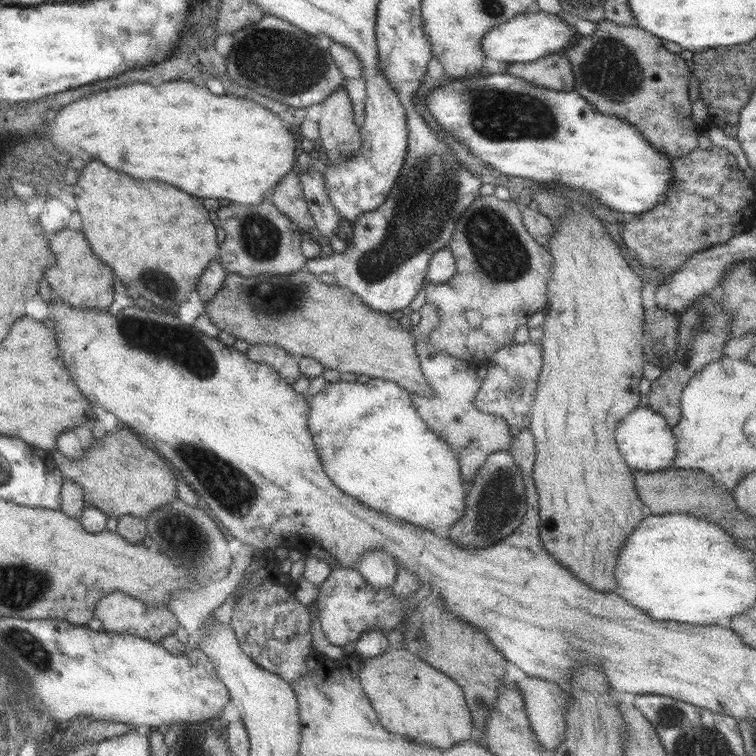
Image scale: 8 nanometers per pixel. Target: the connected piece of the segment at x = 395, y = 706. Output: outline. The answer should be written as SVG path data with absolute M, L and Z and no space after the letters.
M388 647L375 658L367 658L361 664L358 679L381 726L391 734L409 738L415 744L449 750L453 744L469 740L475 732L470 710L459 686L406 648Z

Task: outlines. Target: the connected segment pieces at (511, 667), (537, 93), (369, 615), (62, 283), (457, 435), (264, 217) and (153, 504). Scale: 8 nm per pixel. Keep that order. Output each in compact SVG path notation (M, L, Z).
M513 663L505 665L504 680L515 684L521 693L524 709L530 722L531 730L544 749L554 749L561 744L565 736L564 712L569 692L553 682L545 682L542 678L530 677L519 670Z
M489 74L489 76L481 76L481 78L473 78L467 76L461 80L450 79L449 84L445 86L437 86L435 90L427 93L425 96L425 109L427 112L435 118L437 124L449 133L462 148L462 152L472 155L475 158L479 158L485 165L499 170L501 174L507 174L507 176L517 176L517 178L527 178L532 180L531 182L555 182L555 184L567 186L567 188L573 188L573 190L579 190L581 192L588 193L589 196L597 198L604 207L614 210L615 212L622 213L626 216L635 216L641 214L641 212L647 212L649 208L653 208L657 201L660 201L665 194L665 191L669 188L672 181L672 172L670 172L670 160L664 154L656 152L641 135L639 130L631 123L624 120L624 118L617 118L611 115L603 115L593 107L587 100L579 96L579 93L575 90L568 92L548 90L545 88L539 88L531 85L529 82L523 81L519 78L511 76L509 74Z
M333 568L321 585L321 592L313 602L318 610L318 620L324 637L331 643L343 647L353 642L367 629L383 629L389 631L396 628L405 617L405 612L413 608L420 600L433 594L425 583L419 583L419 589L408 596L406 600L397 600L397 597L387 589L373 589L353 568Z
M64 228L47 238L48 247L54 254L53 266L48 266L43 273L52 295L66 302L75 310L89 309L108 310L113 298L113 273L104 262L101 262L85 242L83 232Z
M423 303L418 311L420 321L413 326L411 331L414 336L413 348L419 359L423 376L434 394L432 396L411 394L411 402L429 430L444 440L456 454L462 479L468 485L475 471L489 454L495 451L509 451L512 443L513 436L509 432L507 422L501 416L486 415L477 410L474 405L477 389L486 376L485 368L492 356L485 356L485 360L481 362L469 362L469 360L449 356L445 352L435 352L428 343L428 336L440 325L440 314L431 303Z
M271 190L269 192L265 191L263 200L256 205L228 204L219 207L217 218L219 218L219 224L225 232L225 240L218 245L219 255L217 260L227 273L235 273L244 277L261 273L265 275L284 275L301 271L301 268L308 262L308 259L299 249L302 234L300 228L287 216L283 216L281 212L277 211L277 208L271 202Z
M129 428L105 434L100 440L94 439L84 456L77 460L69 460L53 450L49 452L49 462L60 470L63 480L69 479L81 486L87 505L102 510L108 517L131 515L145 519L177 494L175 476L165 460L145 447Z

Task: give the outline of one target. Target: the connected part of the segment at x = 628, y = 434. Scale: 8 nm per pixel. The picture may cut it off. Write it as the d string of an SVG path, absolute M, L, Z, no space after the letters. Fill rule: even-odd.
M638 406L625 418L622 418L615 429L615 442L619 454L632 471L653 472L672 468L676 455L676 438L664 416L649 406Z

